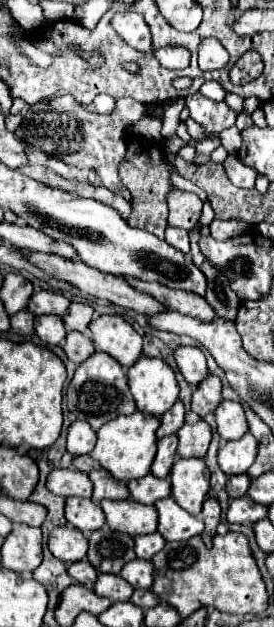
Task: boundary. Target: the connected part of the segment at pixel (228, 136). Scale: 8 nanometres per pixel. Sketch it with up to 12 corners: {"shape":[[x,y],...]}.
{"shape":[[236,126],[220,134],[222,146],[234,154],[242,142]]}

